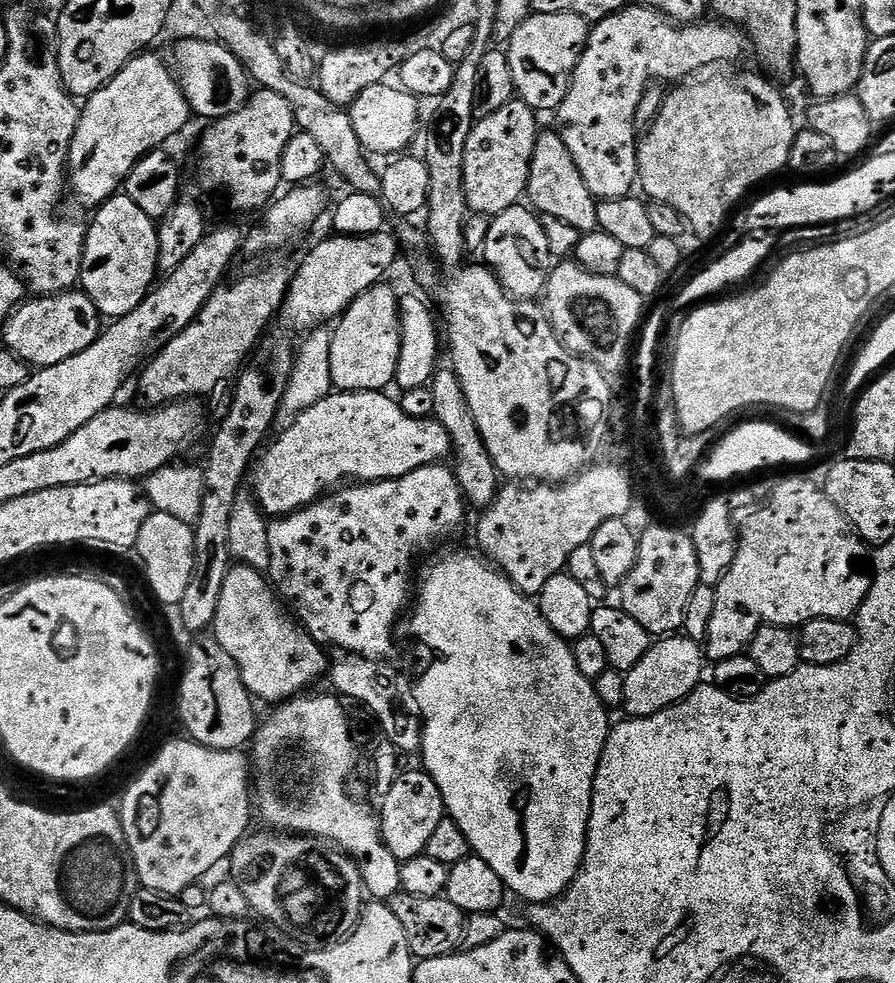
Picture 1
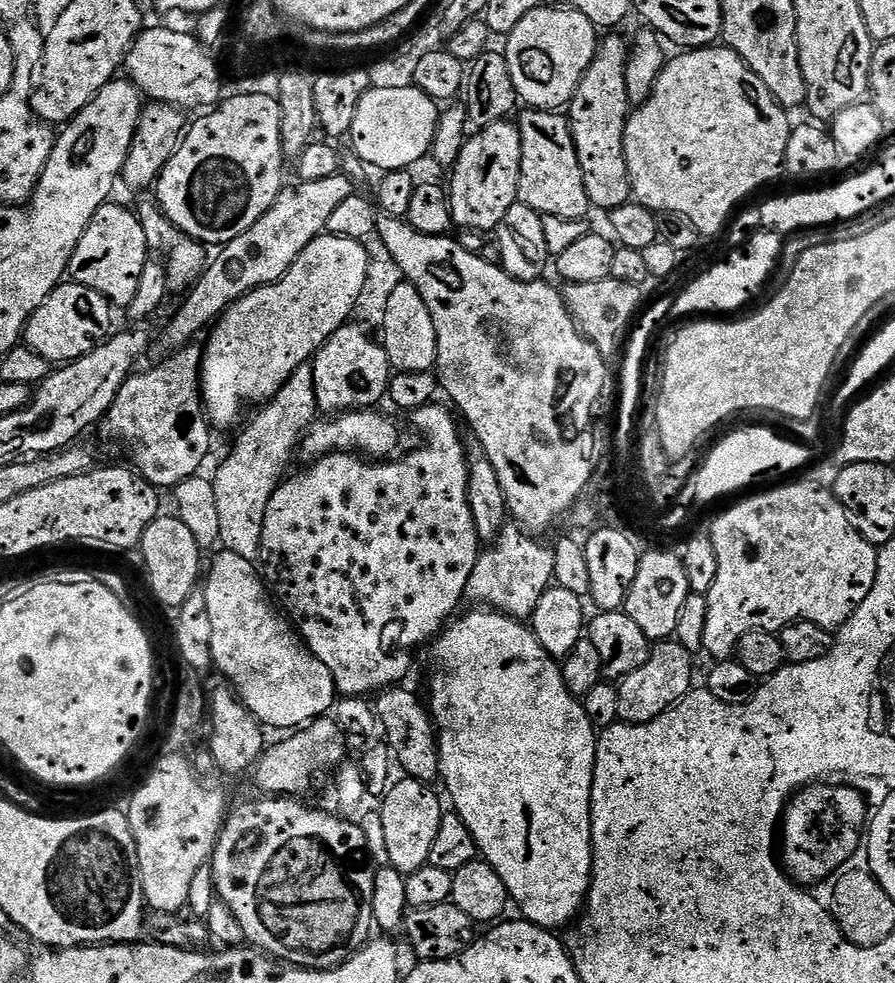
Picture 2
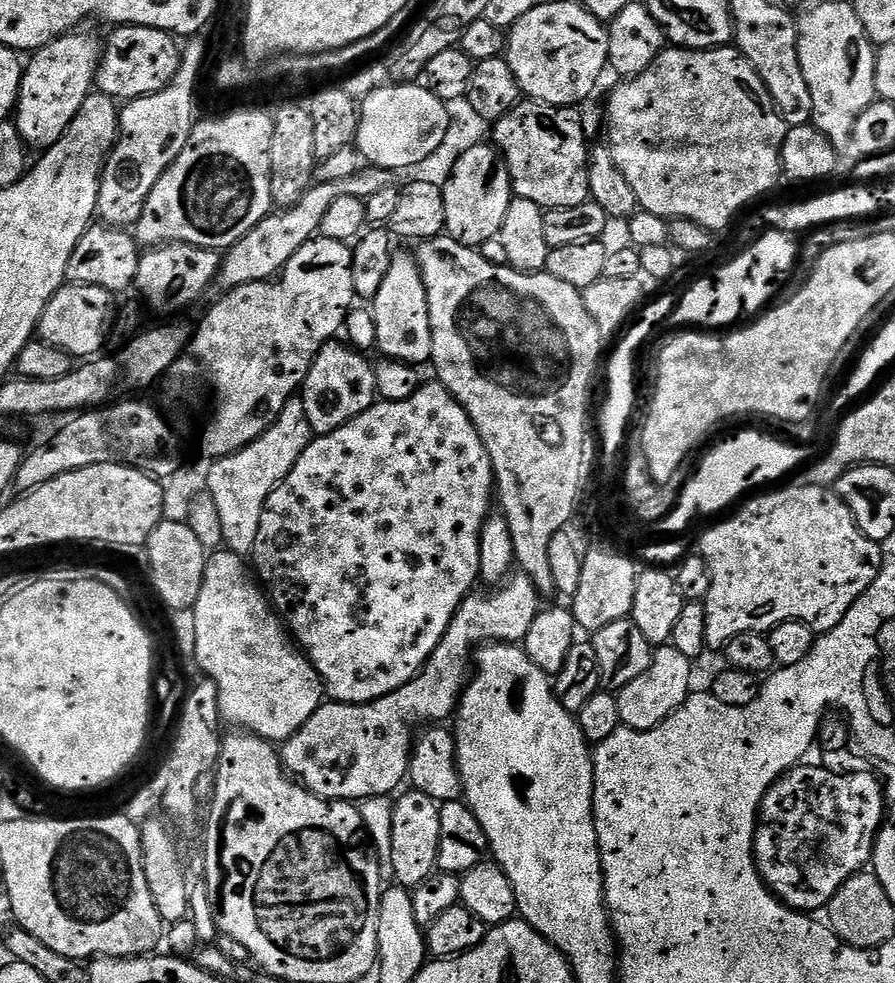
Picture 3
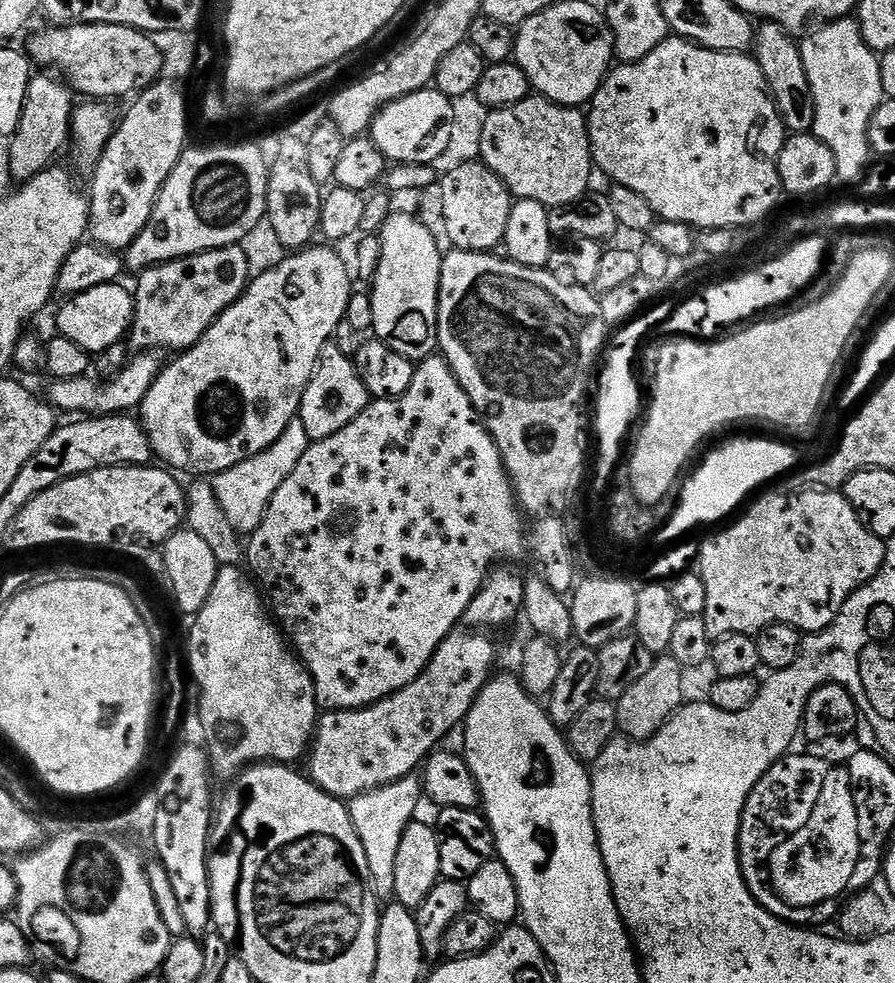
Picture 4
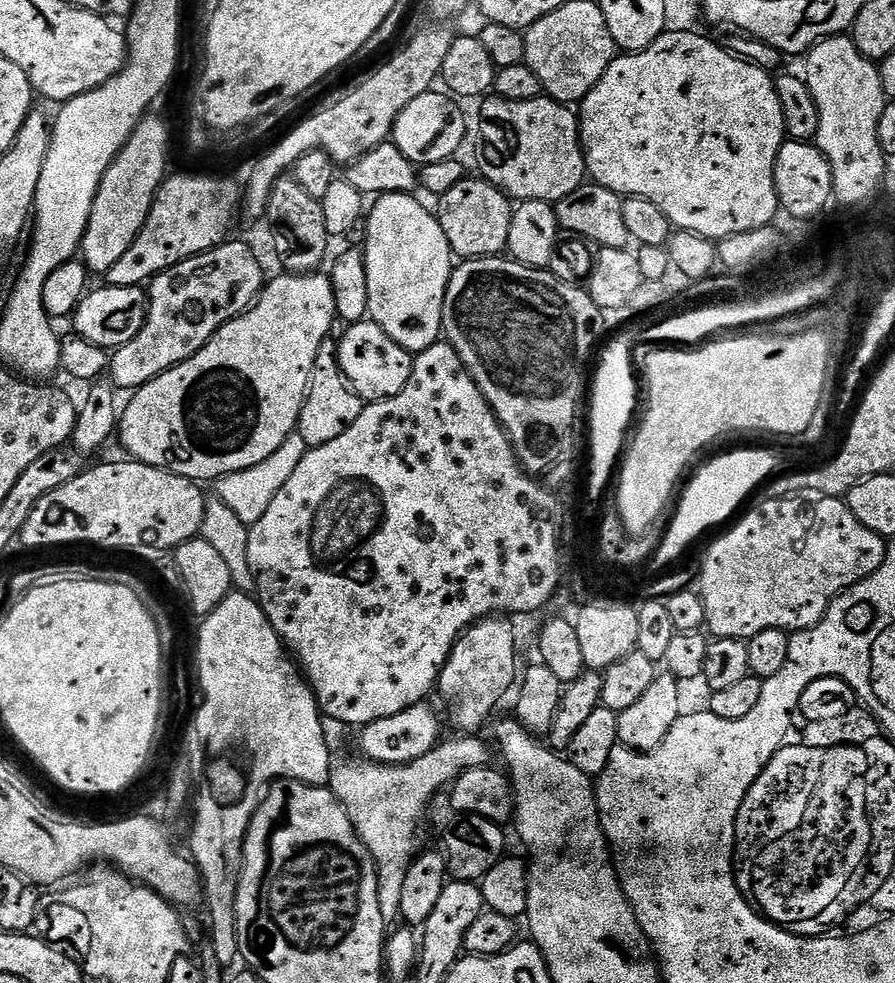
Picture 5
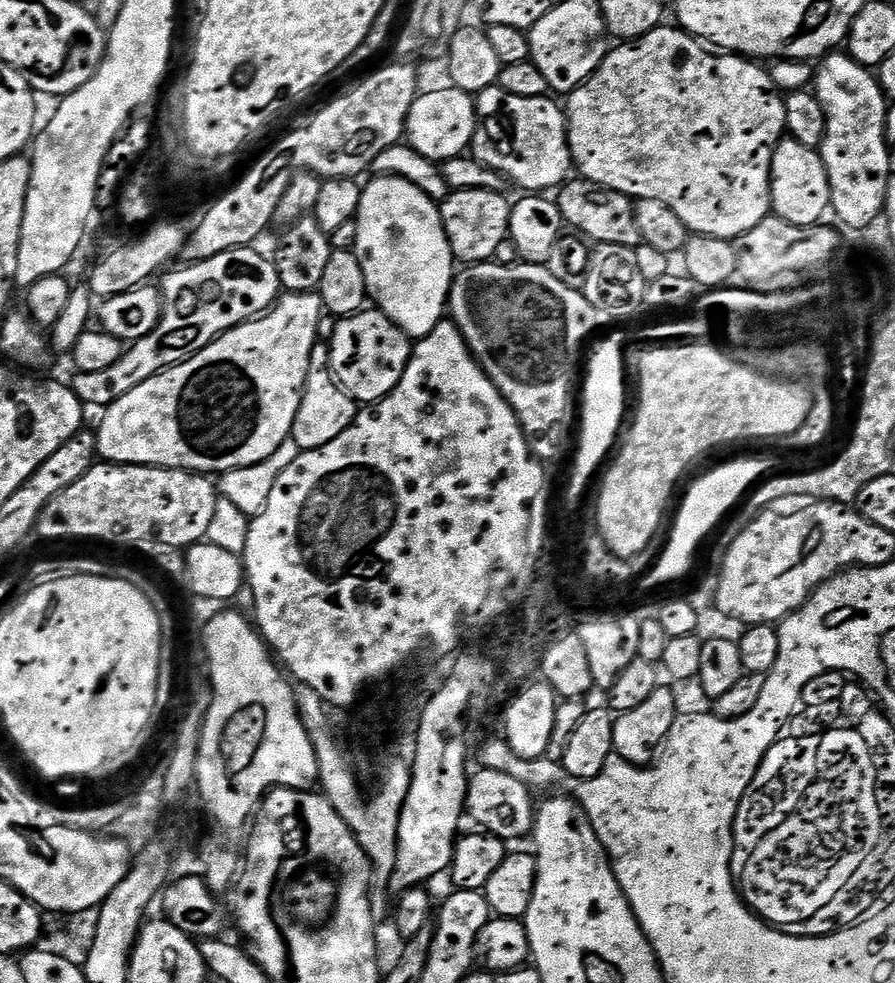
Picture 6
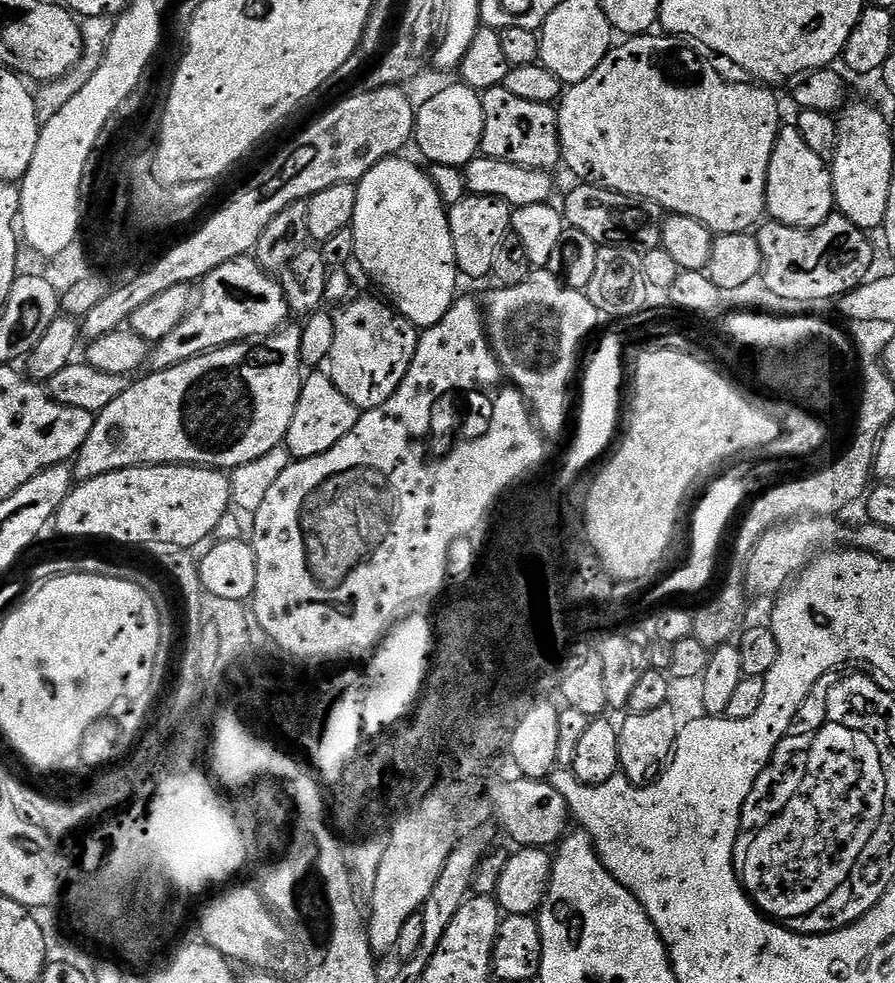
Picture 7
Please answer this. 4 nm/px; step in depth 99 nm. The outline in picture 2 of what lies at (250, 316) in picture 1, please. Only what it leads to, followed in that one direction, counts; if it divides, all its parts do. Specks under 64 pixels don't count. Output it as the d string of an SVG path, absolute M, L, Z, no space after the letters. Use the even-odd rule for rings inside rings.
M193 342L187 348L163 357L164 364L156 364L145 372L133 371L132 375L118 390L110 410L102 421L102 429L112 440L117 440L136 459L135 471L149 480L158 490L175 490L182 481L199 476L199 466L209 453L214 428L204 411L202 395L202 365L204 354L199 343Z

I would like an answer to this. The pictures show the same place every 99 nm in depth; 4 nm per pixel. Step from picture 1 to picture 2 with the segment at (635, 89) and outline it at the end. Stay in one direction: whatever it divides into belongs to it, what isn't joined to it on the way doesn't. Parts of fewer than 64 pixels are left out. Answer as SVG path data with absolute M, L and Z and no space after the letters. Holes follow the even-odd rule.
M616 34L605 35L608 37L605 40L603 37L599 41L594 62L590 62L570 105L572 137L574 146L578 150L578 162L582 166L582 182L586 182L588 203L593 209L604 208L603 210L617 208L633 199L632 183L628 177L626 154L624 153L624 131L630 115L630 105L626 94L626 70L628 69L630 44L622 37L612 35Z

